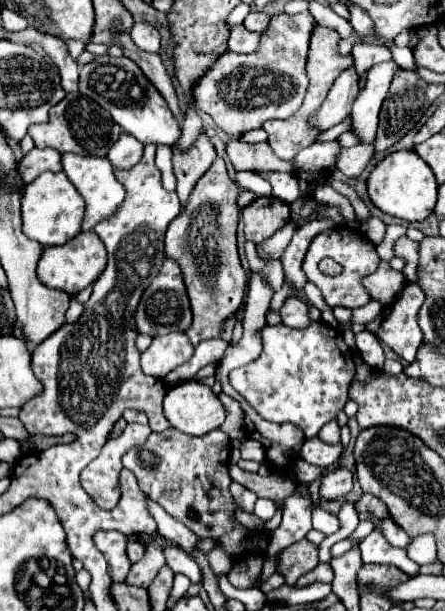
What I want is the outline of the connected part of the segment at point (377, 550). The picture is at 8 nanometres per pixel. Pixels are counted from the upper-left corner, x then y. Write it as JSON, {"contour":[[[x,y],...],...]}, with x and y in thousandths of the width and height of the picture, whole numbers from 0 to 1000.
{"contour":[[[838,867],[811,890],[811,910],[820,923],[883,923],[892,930],[901,930],[910,939],[919,943],[937,943],[942,939],[942,923],[919,917],[906,897],[883,897],[847,867]]]}

